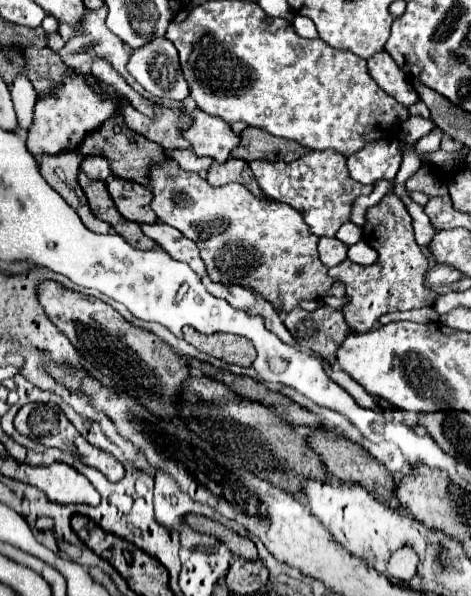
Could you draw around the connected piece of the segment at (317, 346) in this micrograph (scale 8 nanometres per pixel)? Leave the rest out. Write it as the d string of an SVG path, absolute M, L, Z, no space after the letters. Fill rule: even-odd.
M296 308L284 318L284 326L294 336L294 340L320 356L324 356L330 364L336 362L336 352L346 336L352 334L352 328L346 324L344 314L336 308L318 308L314 312ZM338 344L338 348L332 346Z

